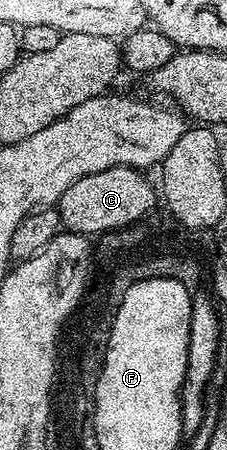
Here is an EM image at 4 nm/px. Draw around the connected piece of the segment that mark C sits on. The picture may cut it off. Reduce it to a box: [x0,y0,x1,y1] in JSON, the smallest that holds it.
[56,168,156,238]

